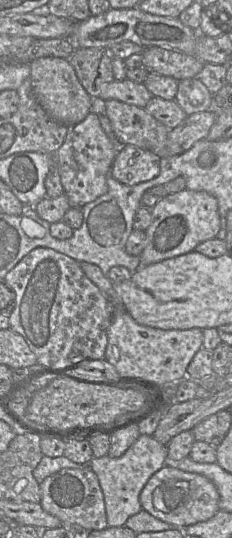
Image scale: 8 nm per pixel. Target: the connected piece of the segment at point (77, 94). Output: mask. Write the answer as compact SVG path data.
M43 57L32 61L30 81L39 104L58 123L72 127L83 121L91 111L92 97L82 86L69 59Z

